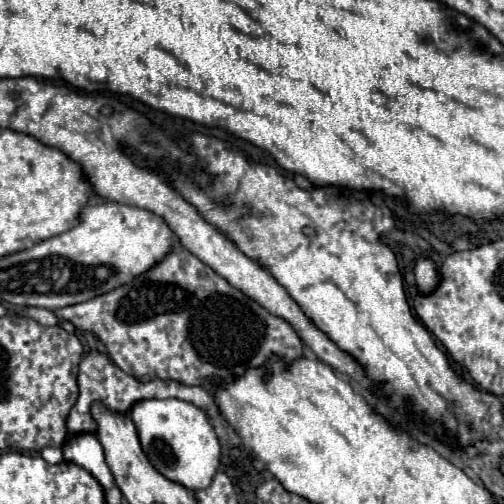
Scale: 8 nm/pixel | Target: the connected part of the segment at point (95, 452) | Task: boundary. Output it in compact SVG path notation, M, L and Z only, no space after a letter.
M78 433L74 437L68 437L62 445L62 455L66 461L90 471L106 491L114 487L114 477L106 465L104 450L96 435Z

